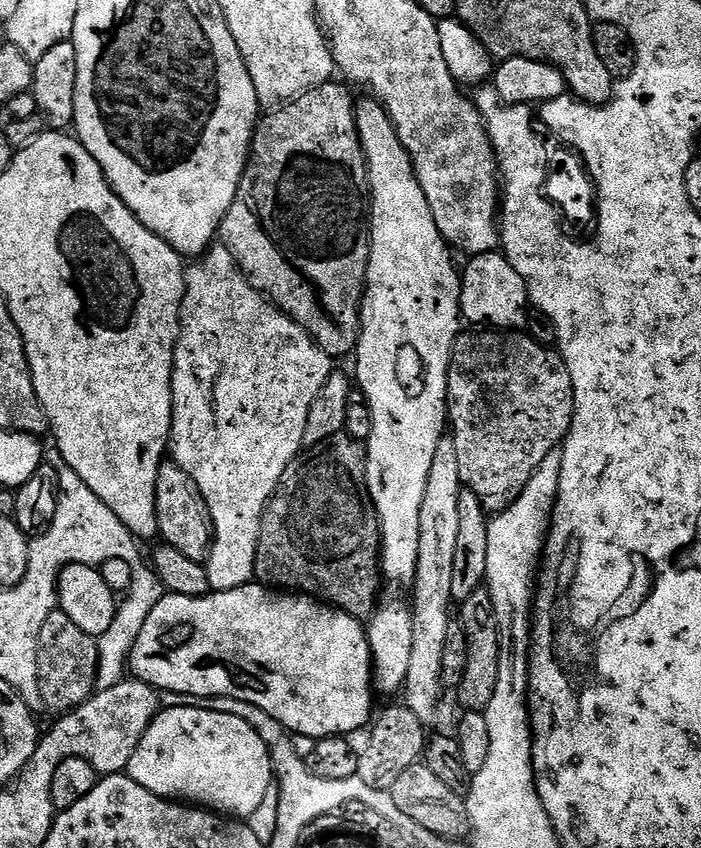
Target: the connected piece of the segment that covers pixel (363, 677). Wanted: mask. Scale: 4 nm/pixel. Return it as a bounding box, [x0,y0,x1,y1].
[127,582,374,741]

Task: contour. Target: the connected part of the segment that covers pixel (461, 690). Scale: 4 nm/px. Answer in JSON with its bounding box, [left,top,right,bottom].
[454,586,500,713]

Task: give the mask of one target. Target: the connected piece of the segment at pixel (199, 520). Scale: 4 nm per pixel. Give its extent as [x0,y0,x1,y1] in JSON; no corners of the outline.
[156,462,212,561]

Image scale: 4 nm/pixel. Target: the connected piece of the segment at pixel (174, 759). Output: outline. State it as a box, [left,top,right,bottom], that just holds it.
[126,707,274,818]

